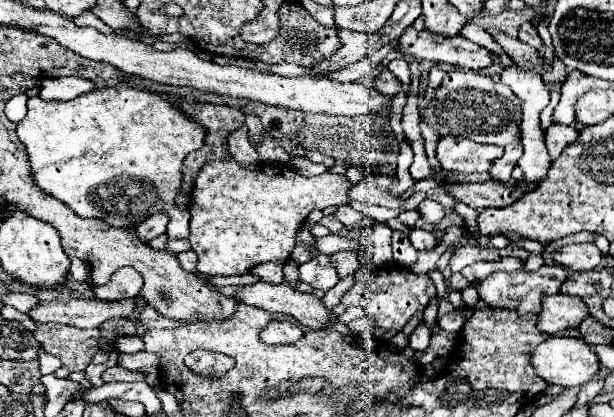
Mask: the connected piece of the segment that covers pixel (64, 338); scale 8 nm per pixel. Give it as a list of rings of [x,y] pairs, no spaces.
[[[114,319],[114,321],[106,321],[100,327],[94,329],[80,329],[80,327],[72,327],[72,325],[62,325],[62,323],[40,323],[34,331],[36,339],[42,343],[42,347],[56,355],[62,361],[62,367],[66,367],[68,371],[84,371],[92,357],[100,351],[100,337],[104,331],[124,331],[124,335],[134,335],[136,333],[136,321],[132,319]]]

